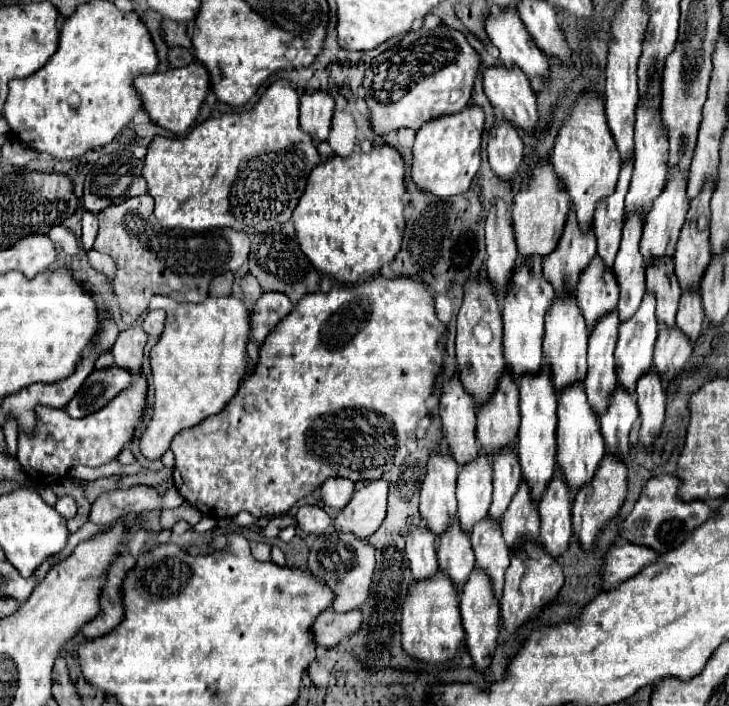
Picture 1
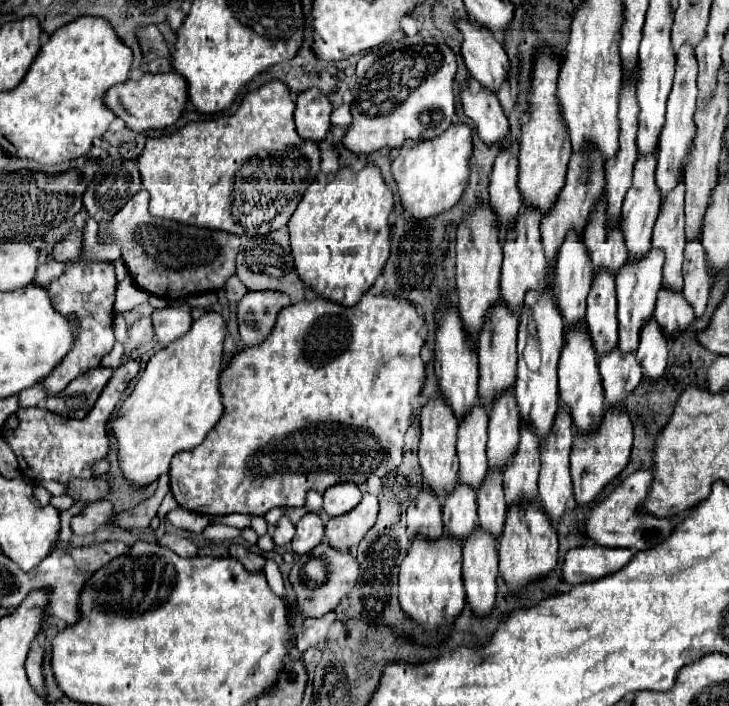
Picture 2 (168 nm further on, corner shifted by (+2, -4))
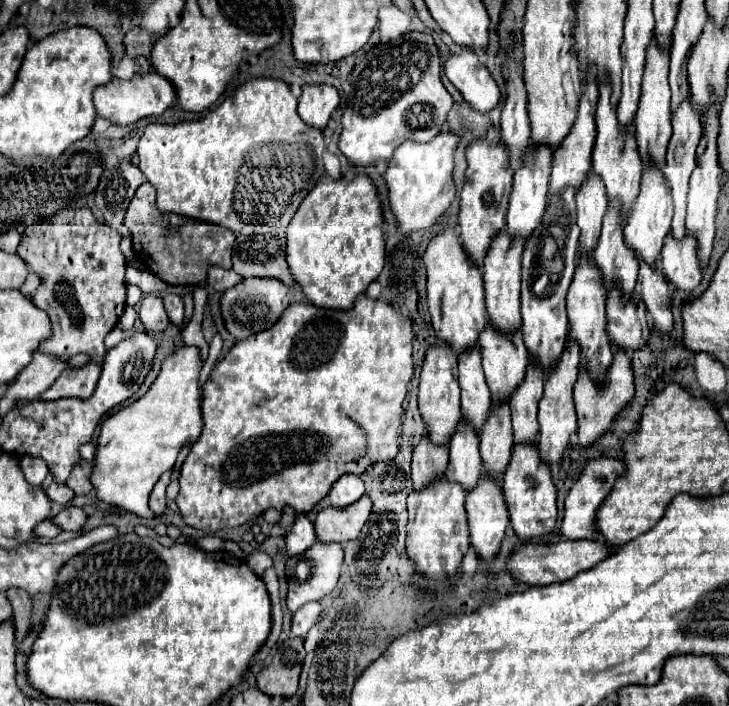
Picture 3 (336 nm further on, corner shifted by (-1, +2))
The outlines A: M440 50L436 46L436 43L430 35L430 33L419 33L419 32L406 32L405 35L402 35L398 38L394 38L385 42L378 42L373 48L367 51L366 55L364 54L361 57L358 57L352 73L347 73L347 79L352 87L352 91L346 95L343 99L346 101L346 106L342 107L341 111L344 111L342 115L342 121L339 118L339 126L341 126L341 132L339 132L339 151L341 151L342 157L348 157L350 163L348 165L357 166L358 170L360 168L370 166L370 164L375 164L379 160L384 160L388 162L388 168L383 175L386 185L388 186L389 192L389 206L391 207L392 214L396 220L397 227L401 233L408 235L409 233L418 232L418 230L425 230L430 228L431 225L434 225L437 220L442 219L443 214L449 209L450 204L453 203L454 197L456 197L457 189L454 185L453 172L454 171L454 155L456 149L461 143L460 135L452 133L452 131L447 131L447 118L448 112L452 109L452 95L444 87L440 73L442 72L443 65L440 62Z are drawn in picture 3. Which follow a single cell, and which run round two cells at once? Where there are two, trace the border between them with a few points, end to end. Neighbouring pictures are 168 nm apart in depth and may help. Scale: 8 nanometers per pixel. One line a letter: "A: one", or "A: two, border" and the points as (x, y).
A: two, border (446, 130), (438, 132), (426, 142), (410, 139), (404, 141), (394, 150), (389, 162)

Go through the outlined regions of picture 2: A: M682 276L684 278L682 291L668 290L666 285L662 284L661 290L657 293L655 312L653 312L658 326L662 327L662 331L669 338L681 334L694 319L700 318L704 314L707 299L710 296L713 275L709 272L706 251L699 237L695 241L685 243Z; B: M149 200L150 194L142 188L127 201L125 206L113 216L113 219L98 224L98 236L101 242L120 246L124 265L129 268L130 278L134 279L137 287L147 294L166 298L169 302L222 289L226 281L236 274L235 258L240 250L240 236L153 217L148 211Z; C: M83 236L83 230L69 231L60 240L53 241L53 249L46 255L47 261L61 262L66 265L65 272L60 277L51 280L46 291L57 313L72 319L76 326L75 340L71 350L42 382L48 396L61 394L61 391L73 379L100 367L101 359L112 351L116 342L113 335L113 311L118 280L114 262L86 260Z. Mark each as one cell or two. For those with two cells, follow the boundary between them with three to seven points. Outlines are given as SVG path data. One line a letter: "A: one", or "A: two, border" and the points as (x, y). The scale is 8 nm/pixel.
A: two, border (682, 291), (683, 297), (692, 307), (693, 314), (696, 317)
B: one
C: one

